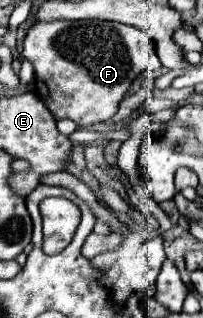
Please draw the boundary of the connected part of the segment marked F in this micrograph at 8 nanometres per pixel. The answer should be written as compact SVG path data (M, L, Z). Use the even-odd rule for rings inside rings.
M36 20L24 38L24 58L34 66L36 96L60 120L70 118L86 128L110 120L130 84L148 70L160 70L152 38L134 26L100 20Z

